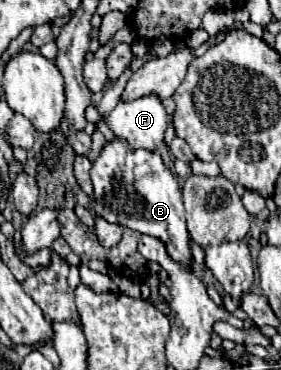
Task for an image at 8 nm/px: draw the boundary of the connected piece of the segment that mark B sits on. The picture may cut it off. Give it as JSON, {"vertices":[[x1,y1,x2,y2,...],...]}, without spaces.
{"vertices":[[114,138,114,142,104,146,90,174,94,184,92,208,98,216,106,218,108,222,114,222,162,240,172,260,180,262,184,268,192,268,190,234,184,218,182,192,180,192,178,180,164,166,158,152,148,152,148,150,132,152,124,140]]}

